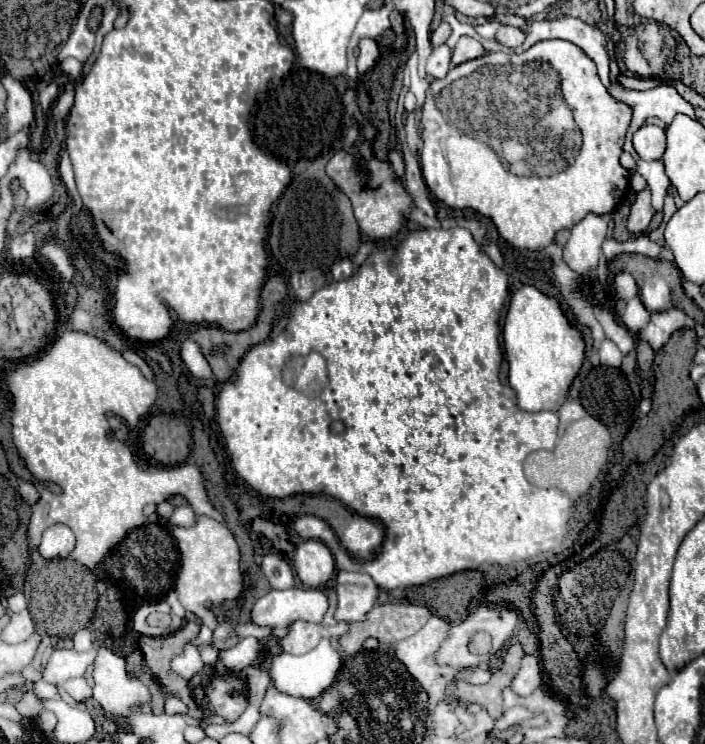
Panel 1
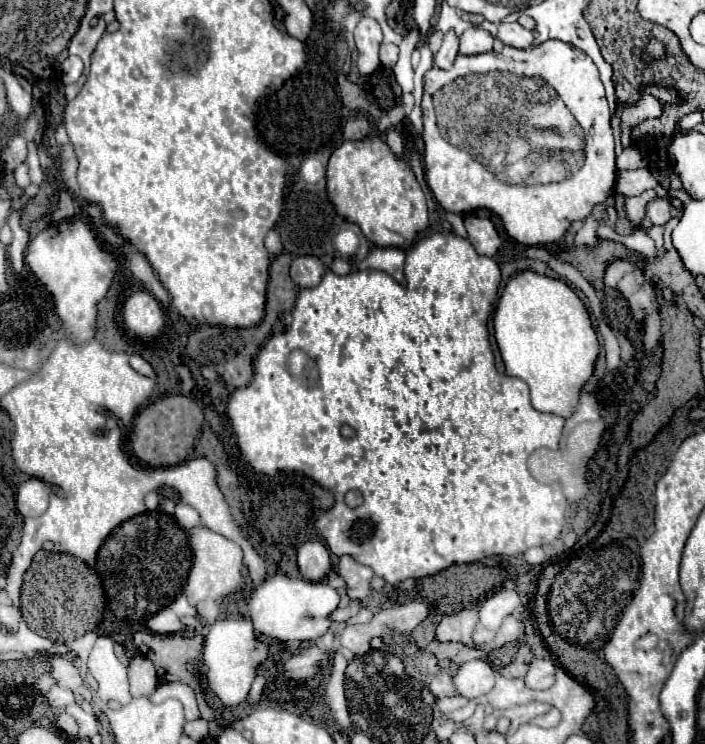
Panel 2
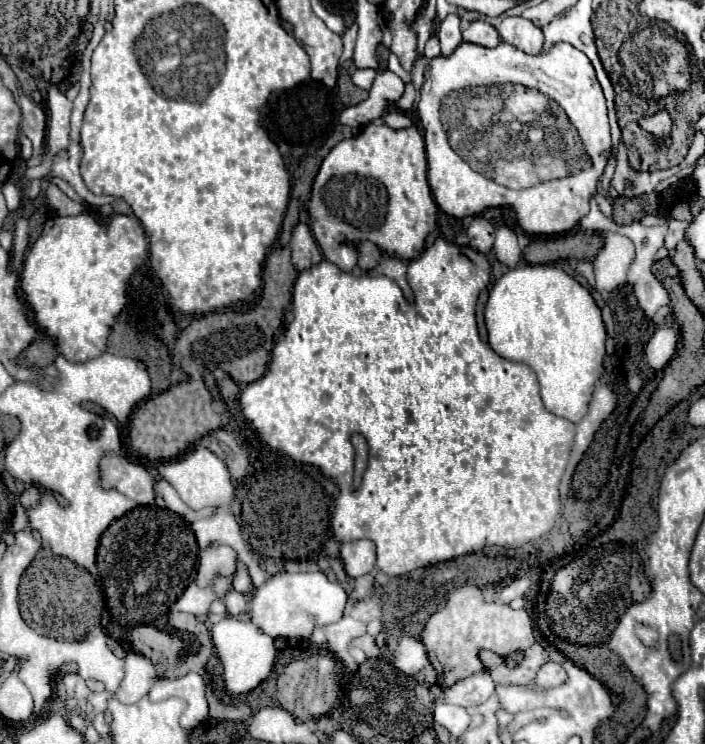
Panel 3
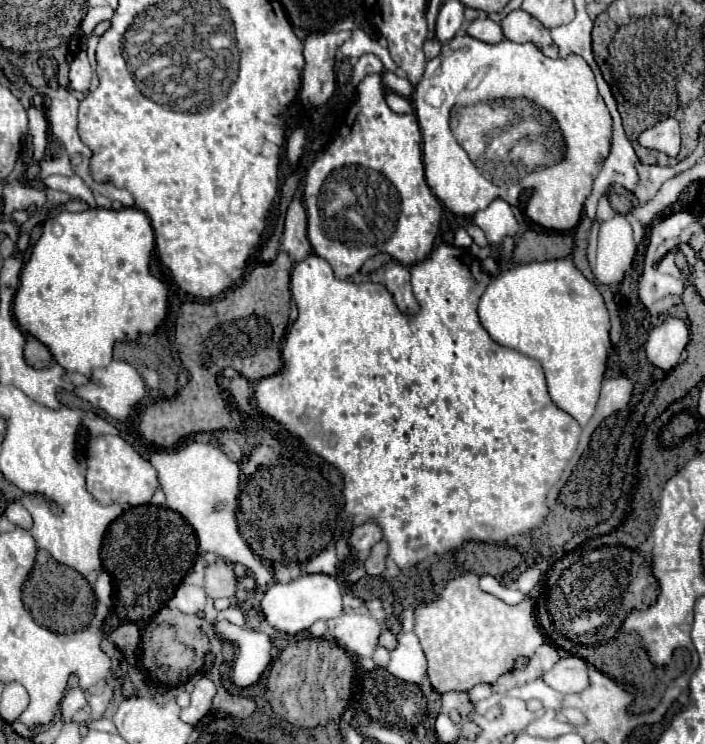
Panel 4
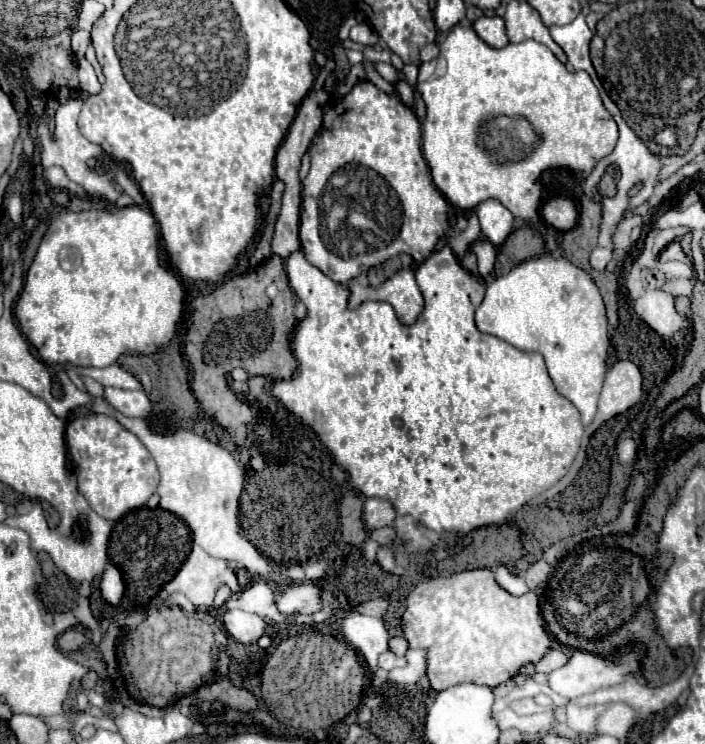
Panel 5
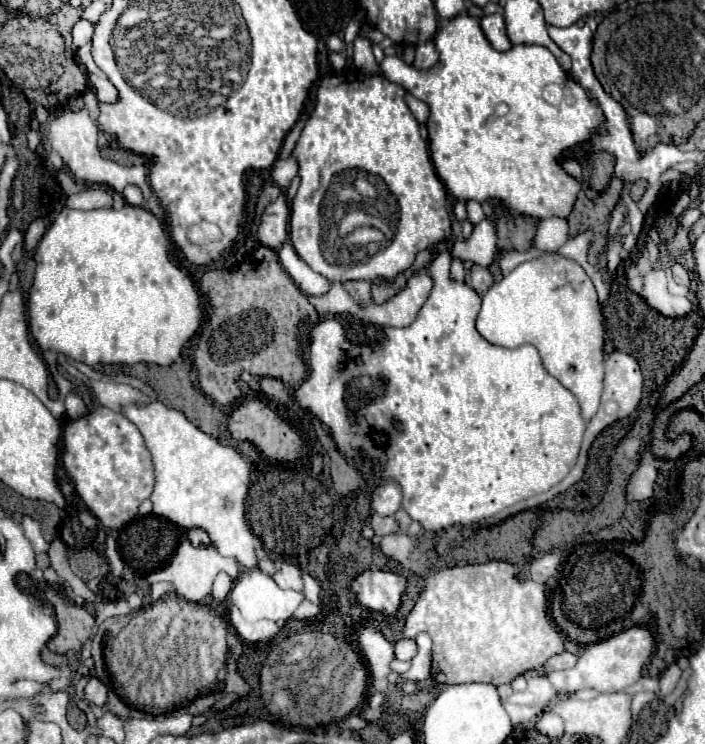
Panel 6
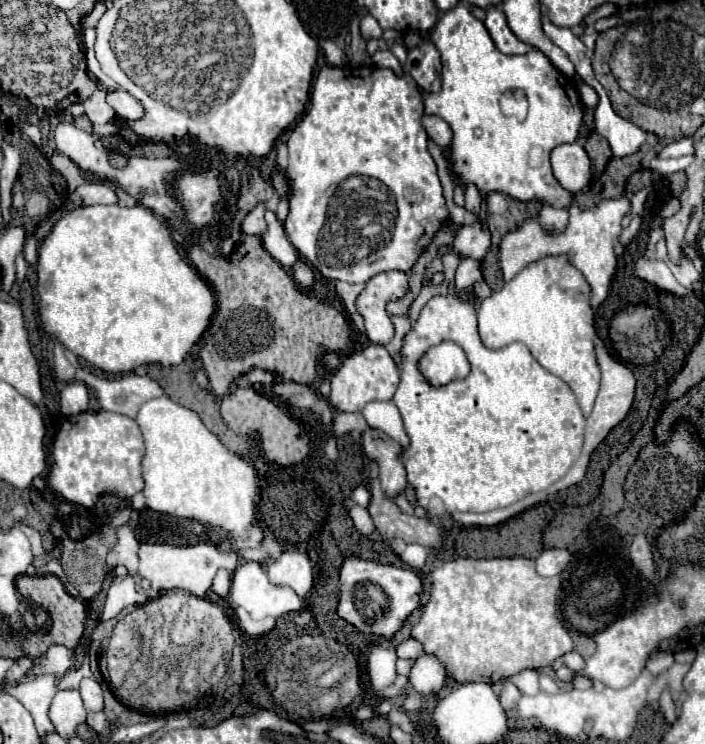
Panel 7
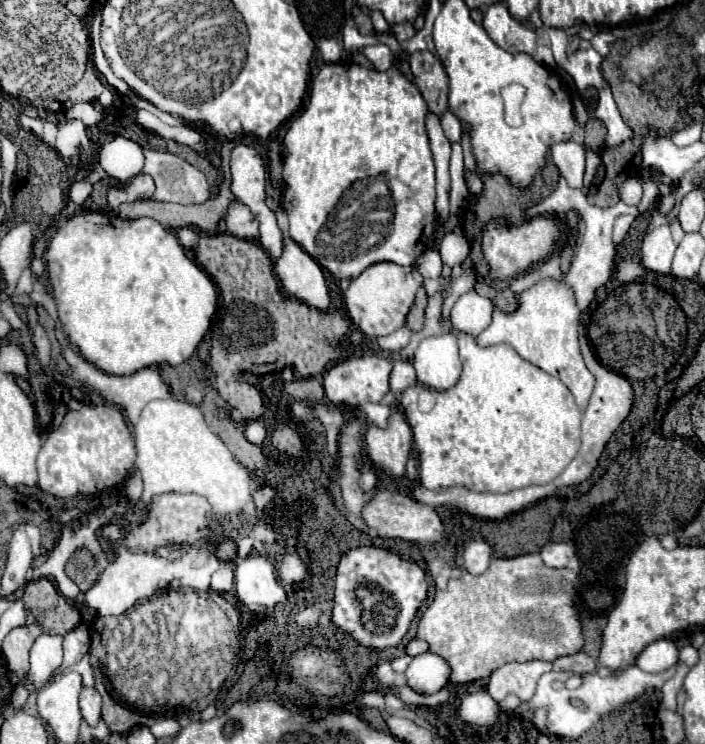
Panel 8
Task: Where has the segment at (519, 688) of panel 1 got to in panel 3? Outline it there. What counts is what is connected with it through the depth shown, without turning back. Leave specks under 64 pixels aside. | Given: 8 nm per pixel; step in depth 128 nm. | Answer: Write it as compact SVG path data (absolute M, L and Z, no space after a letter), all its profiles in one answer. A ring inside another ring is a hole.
M546 662L538 672L536 672L536 678L534 682L542 688L556 688L556 686L562 686L566 682L566 672L560 664L556 662Z

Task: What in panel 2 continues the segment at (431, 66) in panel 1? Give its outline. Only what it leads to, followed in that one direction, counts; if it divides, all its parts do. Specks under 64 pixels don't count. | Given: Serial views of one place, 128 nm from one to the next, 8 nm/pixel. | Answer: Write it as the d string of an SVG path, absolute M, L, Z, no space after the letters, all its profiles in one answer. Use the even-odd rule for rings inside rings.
M448 32L444 36L442 48L434 54L434 66L442 68L442 70L448 70L454 64L456 56L458 56L458 38L456 38L454 32Z

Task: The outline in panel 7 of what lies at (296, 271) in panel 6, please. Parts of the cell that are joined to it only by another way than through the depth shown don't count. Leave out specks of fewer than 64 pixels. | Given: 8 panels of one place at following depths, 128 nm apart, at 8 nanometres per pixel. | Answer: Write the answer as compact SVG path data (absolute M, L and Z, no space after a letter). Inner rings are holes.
M266 212L266 220L268 220L268 232L264 234L264 248L272 254L272 258L276 262L280 262L286 270L292 270L296 264L296 248L292 246L292 242L288 240L282 222L278 222L274 212Z

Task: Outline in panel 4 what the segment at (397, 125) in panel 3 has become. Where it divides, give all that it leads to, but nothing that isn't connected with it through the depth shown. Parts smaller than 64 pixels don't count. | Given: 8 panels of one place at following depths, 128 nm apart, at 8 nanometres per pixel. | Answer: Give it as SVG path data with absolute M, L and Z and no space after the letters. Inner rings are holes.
M388 92L388 94L386 94L386 102L388 102L390 110L396 112L396 114L412 114L412 112L414 112L412 104L410 104L406 98L402 98L402 96L394 94L394 92Z

